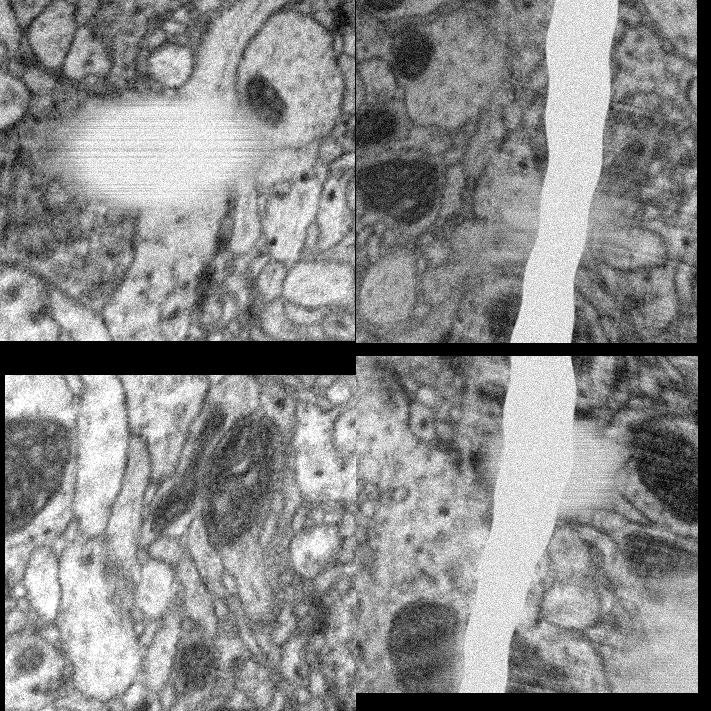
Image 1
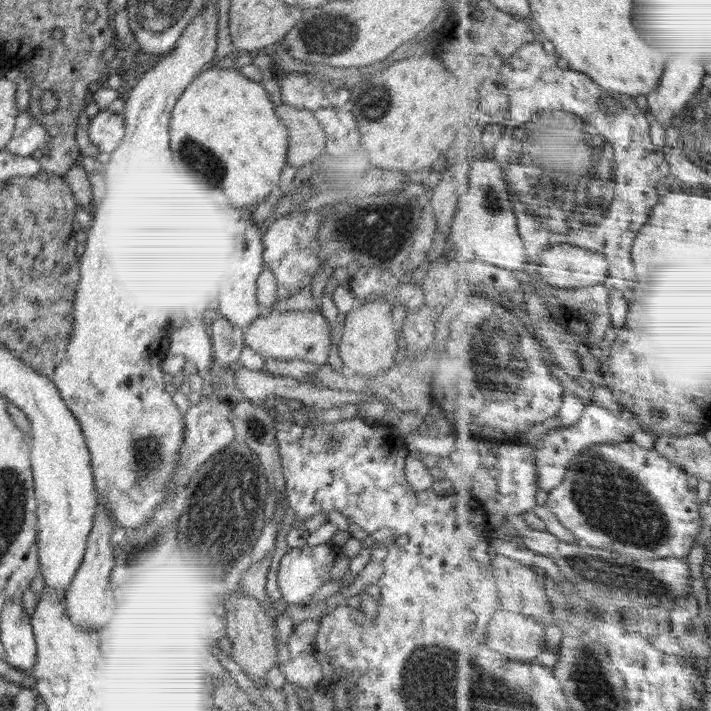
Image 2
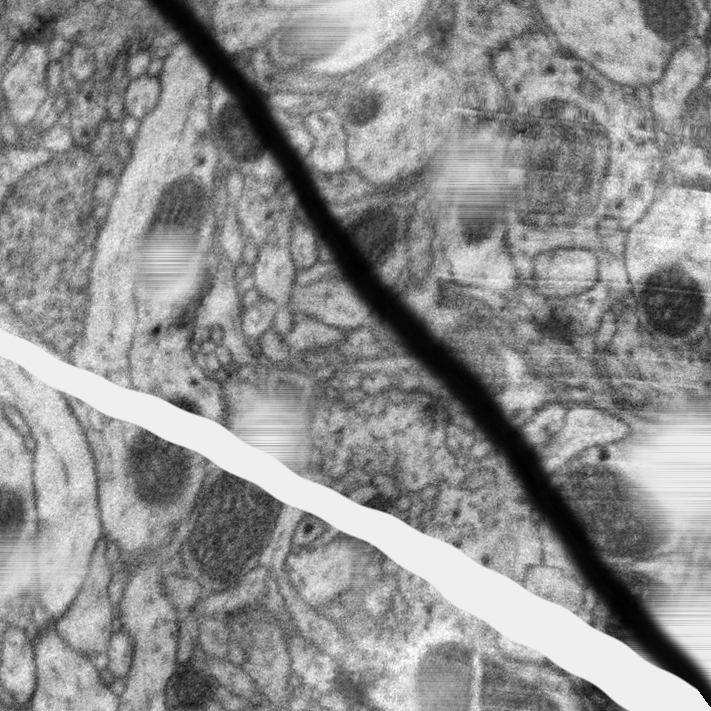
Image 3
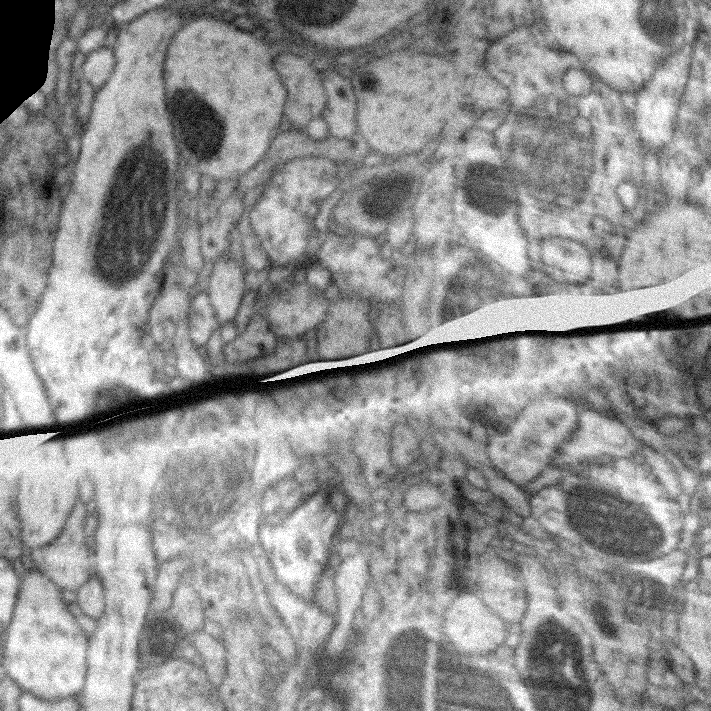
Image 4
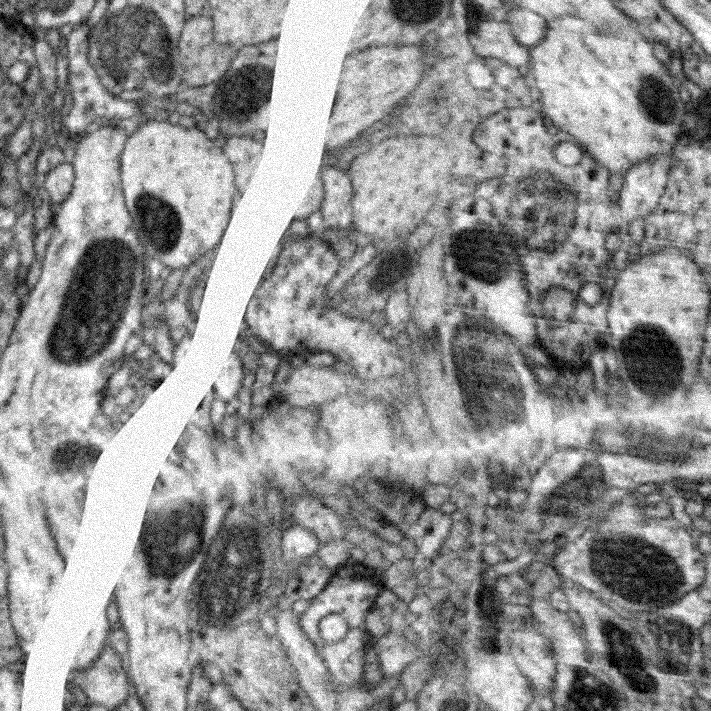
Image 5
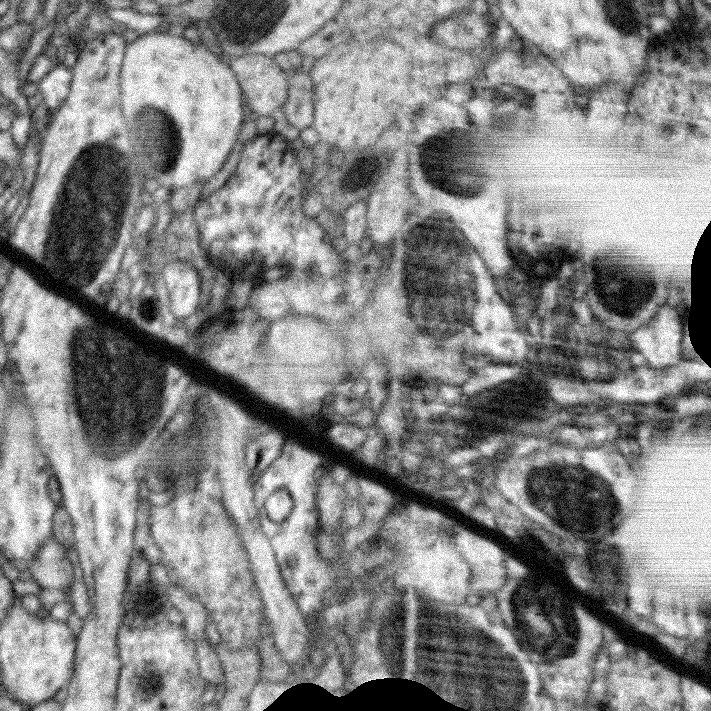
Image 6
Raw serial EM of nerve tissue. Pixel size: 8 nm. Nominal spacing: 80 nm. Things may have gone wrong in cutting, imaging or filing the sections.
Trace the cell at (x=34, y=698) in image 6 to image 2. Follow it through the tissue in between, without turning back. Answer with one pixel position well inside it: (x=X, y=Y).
(x=84, y=700)

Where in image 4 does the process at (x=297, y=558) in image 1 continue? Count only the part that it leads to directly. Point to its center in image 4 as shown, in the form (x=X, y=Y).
(x=316, y=524)

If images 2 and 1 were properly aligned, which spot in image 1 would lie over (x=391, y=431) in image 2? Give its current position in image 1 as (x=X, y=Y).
(x=399, y=383)

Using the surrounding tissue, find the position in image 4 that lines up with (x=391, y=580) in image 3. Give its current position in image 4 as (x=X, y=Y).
(x=355, y=560)

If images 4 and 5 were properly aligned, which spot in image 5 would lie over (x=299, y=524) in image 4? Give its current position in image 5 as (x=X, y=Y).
(x=325, y=606)

